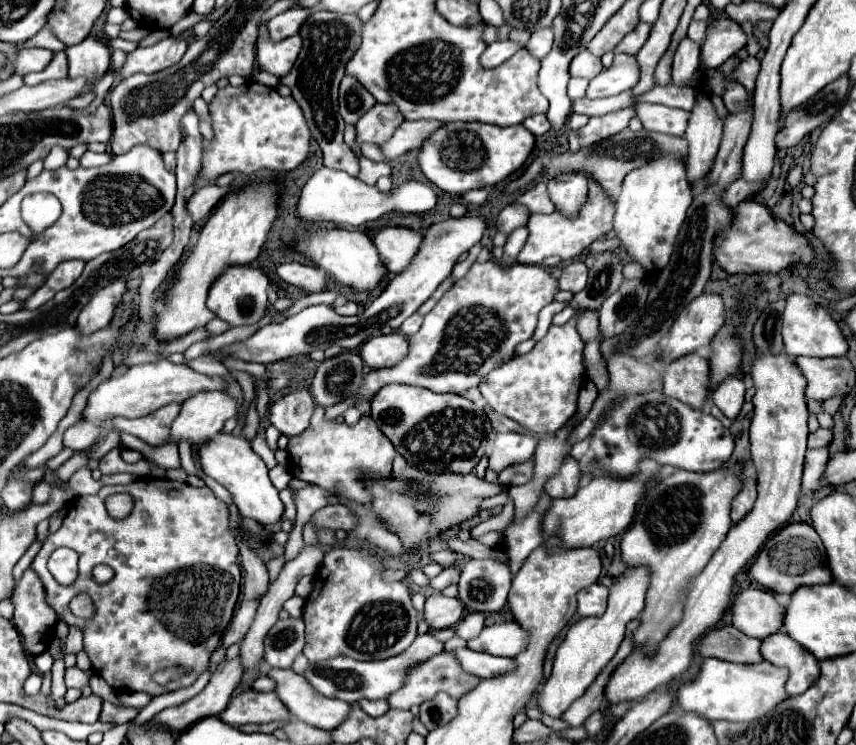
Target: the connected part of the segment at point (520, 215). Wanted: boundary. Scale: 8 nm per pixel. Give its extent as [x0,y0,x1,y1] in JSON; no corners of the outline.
[496,204,528,236]

